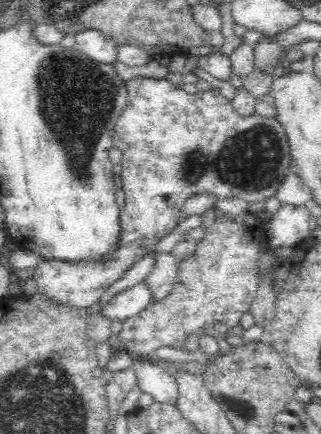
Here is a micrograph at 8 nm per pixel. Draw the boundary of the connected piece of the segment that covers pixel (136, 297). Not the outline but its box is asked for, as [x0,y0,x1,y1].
[98,282,150,322]

